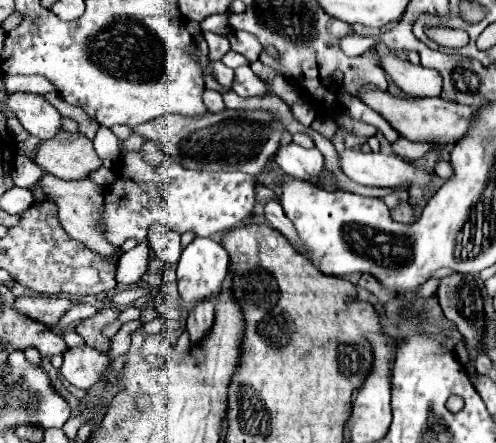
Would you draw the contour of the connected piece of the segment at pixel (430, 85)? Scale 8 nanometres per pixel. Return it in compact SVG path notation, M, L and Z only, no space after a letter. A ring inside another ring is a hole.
M388 52L378 56L378 66L402 88L408 96L438 96L442 88L440 74L432 68L424 68L420 64L412 64L406 58Z

